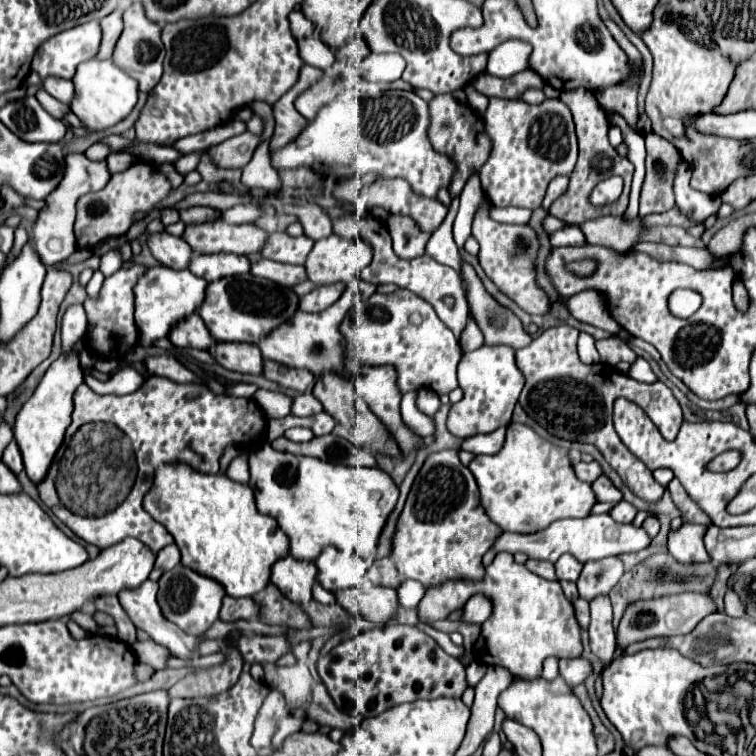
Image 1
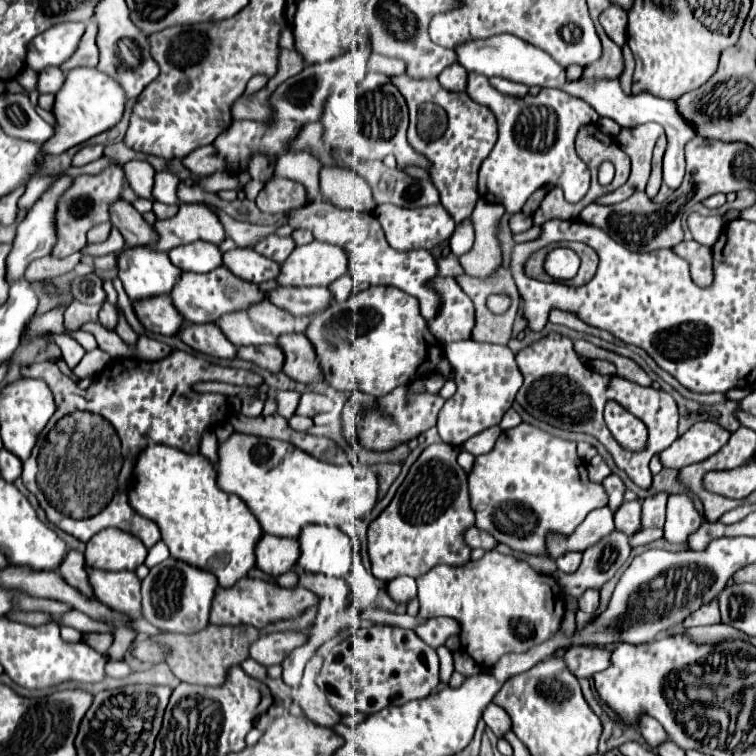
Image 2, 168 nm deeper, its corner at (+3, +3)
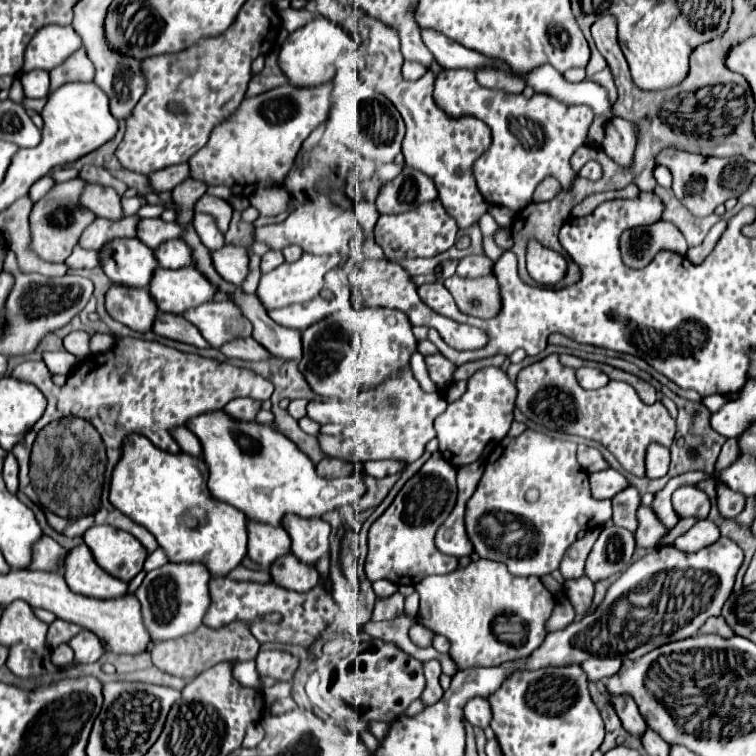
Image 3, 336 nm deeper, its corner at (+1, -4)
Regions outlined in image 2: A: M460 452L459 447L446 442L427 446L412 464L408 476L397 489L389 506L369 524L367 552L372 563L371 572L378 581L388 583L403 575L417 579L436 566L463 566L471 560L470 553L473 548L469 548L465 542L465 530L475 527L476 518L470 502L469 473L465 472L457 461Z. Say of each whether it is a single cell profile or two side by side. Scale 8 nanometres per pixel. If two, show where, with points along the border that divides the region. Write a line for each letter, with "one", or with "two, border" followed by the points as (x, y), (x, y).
A: one

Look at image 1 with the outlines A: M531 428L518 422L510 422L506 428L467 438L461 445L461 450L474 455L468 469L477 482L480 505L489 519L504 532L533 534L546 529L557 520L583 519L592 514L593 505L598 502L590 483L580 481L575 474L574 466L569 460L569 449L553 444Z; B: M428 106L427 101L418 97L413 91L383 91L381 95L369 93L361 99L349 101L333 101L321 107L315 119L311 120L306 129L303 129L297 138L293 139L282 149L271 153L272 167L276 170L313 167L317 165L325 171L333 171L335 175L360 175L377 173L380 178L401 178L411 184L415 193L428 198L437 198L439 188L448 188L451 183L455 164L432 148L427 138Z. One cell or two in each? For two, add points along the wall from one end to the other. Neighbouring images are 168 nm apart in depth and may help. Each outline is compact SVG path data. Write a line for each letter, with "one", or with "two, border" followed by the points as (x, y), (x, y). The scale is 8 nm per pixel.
A: two, border (506, 428), (504, 440), (496, 452), (493, 454), (476, 454), (474, 456)
B: one

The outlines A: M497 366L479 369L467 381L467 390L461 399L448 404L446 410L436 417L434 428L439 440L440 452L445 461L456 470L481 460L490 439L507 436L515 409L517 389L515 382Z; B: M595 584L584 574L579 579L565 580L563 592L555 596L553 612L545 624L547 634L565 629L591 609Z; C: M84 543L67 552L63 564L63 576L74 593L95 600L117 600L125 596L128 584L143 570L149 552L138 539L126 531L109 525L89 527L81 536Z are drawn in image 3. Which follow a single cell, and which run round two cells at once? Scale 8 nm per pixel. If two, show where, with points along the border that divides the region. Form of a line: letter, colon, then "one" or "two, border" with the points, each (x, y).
A: one
B: two, border (562, 592), (573, 608), (576, 618)
C: two, border (83, 543), (102, 568), (127, 584)

